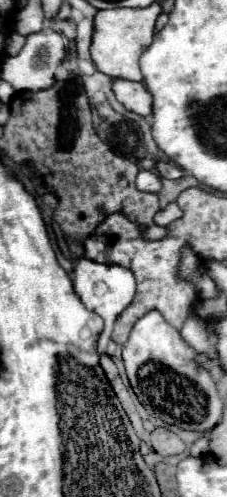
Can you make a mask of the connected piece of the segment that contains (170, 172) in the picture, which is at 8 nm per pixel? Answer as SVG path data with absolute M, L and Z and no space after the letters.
M163 160L157 162L157 170L159 170L159 174L161 174L163 178L181 178L181 176L185 174L179 166L169 164L169 162L163 162Z

